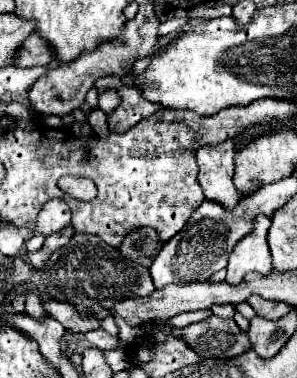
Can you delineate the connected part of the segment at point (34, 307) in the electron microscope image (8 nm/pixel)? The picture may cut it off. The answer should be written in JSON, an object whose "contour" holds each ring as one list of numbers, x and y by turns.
{"contour":[[34,290,26,292,26,310,24,312,30,314,32,318,44,318,46,316,46,312,44,312,44,308,40,304,40,296]]}

